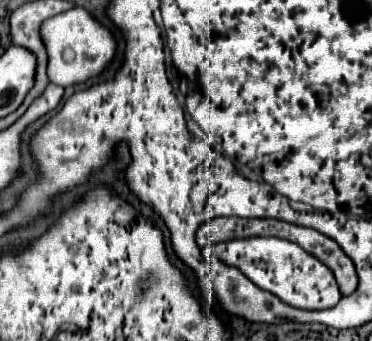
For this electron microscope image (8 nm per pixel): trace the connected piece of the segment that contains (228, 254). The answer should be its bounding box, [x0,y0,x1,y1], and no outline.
[202,236,342,310]

